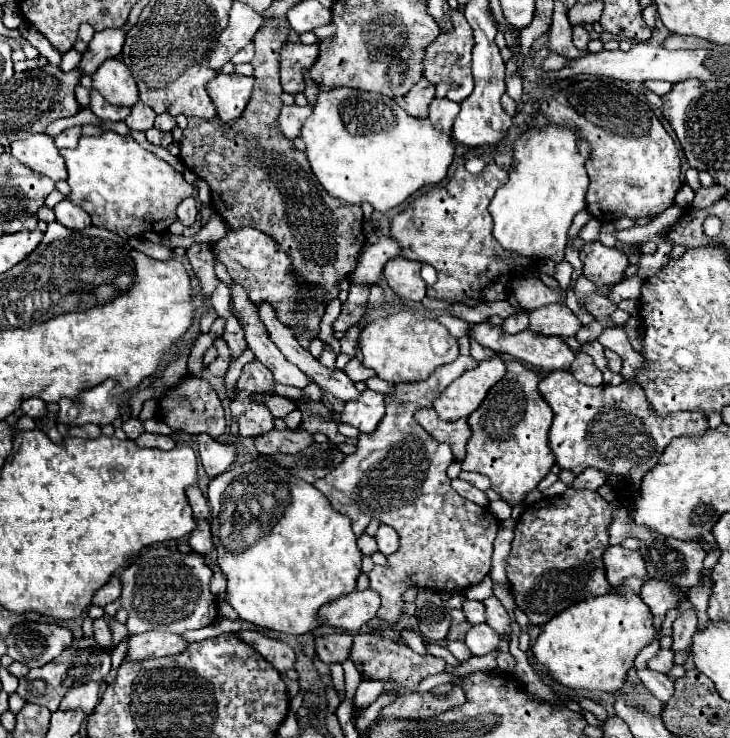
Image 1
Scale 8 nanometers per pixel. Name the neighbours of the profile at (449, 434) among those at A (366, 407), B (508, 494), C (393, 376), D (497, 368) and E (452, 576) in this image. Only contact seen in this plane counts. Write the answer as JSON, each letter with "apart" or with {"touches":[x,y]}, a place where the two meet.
{"A":"apart","B":{"touches":[468,439]},"C":"apart","D":{"touches":[446,420]},"E":{"touches":[430,434]}}

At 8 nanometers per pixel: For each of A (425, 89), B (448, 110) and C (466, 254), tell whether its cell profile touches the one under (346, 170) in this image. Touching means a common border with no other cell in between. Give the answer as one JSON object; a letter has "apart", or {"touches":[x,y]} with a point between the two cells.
{"A":{"touches":[408,112]},"B":{"touches":[438,128]},"C":{"touches":[442,183]}}

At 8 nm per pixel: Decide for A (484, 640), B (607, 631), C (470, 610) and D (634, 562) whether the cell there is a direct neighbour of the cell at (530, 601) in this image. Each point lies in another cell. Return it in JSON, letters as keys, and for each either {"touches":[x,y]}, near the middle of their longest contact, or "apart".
{"A":"apart","B":{"touches":[579,601]},"C":"apart","D":{"touches":[604,566]}}

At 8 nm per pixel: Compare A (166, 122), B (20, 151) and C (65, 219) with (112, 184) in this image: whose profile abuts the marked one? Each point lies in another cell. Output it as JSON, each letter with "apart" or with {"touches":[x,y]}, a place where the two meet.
{"A":"apart","B":{"touches":[64,162]},"C":{"touches":[81,208]}}

